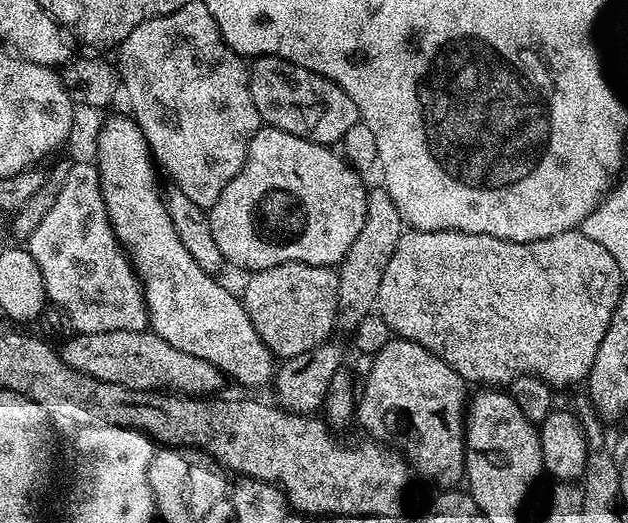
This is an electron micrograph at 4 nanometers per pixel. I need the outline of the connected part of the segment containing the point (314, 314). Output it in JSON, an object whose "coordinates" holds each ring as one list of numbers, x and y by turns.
{"coordinates":[[300,262,277,264,259,272,251,272,245,277,246,289,240,292,240,299,246,308,248,318,252,318,252,326,256,326,256,334,268,346,275,357,291,360,294,356,304,354,316,346,327,343,336,332,338,318,337,280,338,274,333,267,321,268]]}

